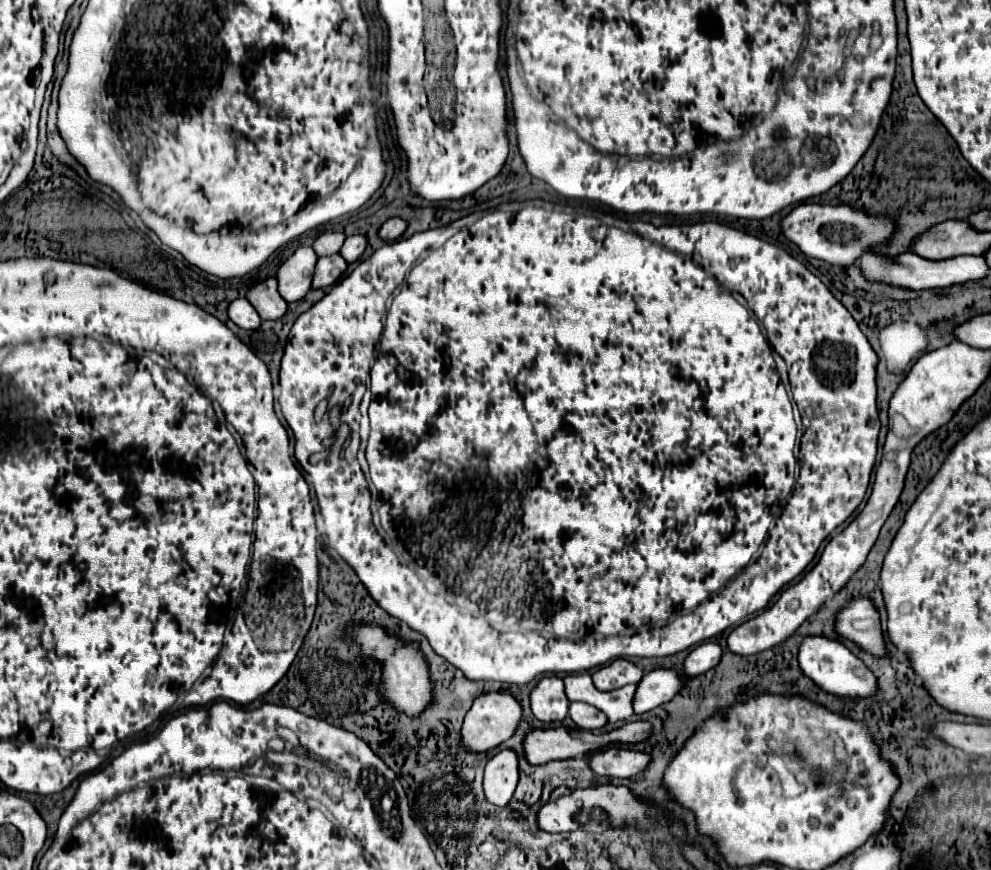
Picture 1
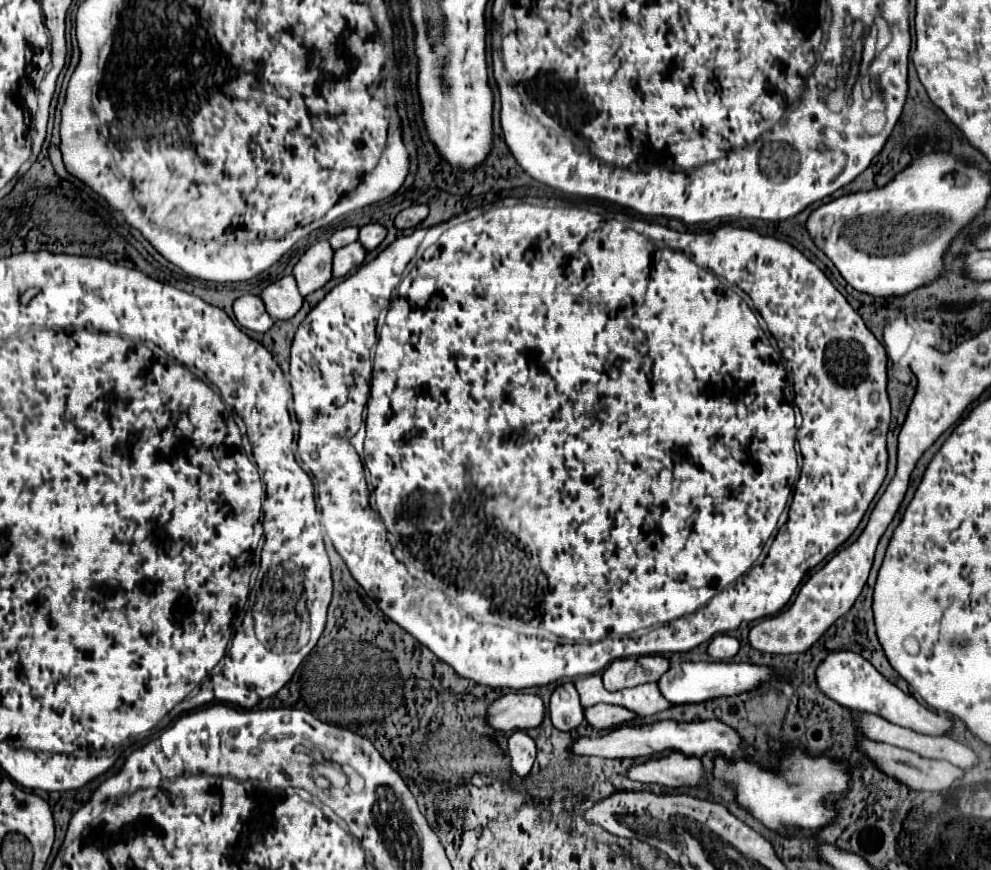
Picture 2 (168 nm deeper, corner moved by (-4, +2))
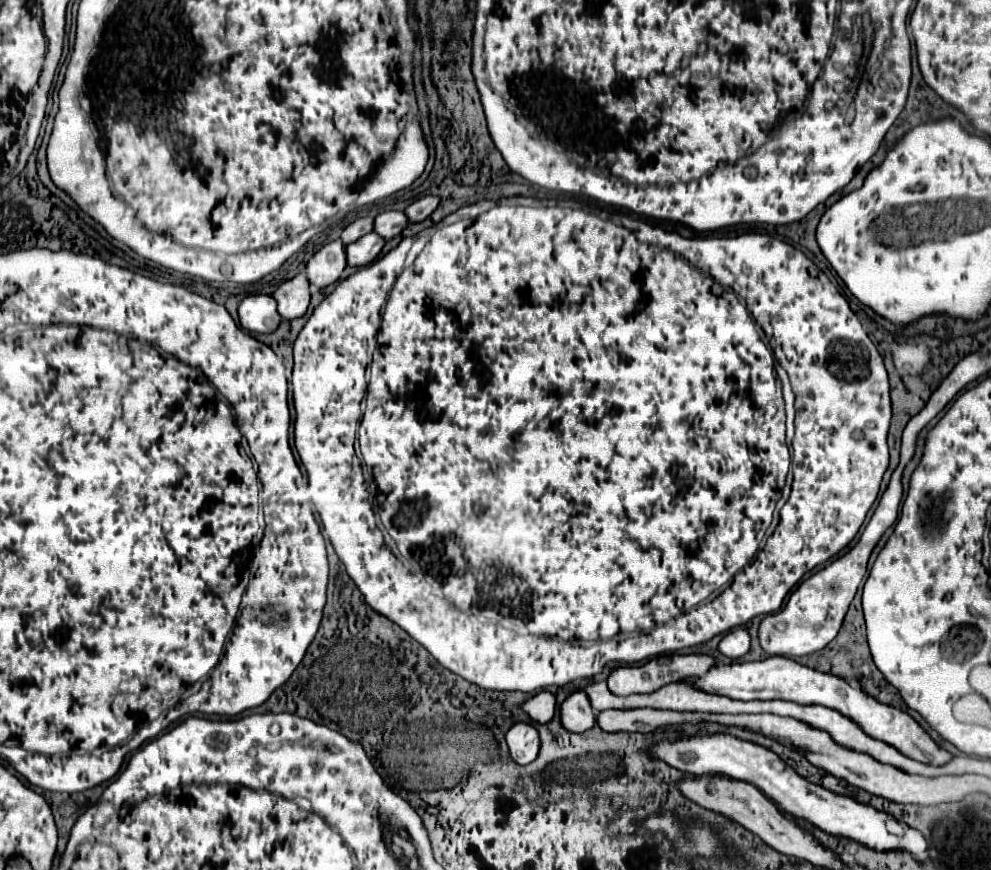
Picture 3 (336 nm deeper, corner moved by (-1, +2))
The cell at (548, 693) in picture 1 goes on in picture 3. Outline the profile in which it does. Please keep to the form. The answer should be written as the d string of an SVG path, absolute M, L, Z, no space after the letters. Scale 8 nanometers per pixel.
M574 692L562 702L562 726L570 732L586 732L596 724L596 714L586 692Z

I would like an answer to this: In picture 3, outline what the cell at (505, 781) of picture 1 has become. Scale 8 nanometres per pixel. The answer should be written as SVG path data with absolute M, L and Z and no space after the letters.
M516 722L506 734L506 742L514 762L524 766L536 760L540 748L540 734L532 722Z

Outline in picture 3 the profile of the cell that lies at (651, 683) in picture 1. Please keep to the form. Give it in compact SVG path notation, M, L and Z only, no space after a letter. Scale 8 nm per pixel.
M770 656L760 662L748 662L748 664L716 664L706 676L698 680L688 680L692 684L698 684L698 688L706 688L708 692L730 696L734 700L790 700L796 704L820 704L826 708L832 708L840 712L842 716L850 718L854 724L858 724L868 736L882 740L890 746L894 746L904 756L910 756L912 760L942 766L948 764L954 756L940 748L924 730L922 726L908 716L906 712L898 708L890 708L872 696L868 696L864 690L850 686L846 680L838 680L838 676L814 672L812 668L806 668L790 658L784 656Z

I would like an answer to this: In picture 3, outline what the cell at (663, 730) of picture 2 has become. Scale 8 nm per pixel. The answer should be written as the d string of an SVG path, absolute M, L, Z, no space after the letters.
M714 734L714 736L696 736L684 738L676 742L660 742L652 748L652 756L668 762L670 766L682 770L692 776L726 776L732 780L754 784L768 800L772 800L778 810L790 818L802 818L810 822L814 828L830 834L850 838L874 852L910 852L920 854L928 848L926 838L920 830L910 828L908 824L900 824L894 816L874 810L872 806L860 804L848 796L838 796L822 786L810 784L802 776L798 776L790 766L786 766L780 756L772 750L762 748L752 742L744 742L730 734Z

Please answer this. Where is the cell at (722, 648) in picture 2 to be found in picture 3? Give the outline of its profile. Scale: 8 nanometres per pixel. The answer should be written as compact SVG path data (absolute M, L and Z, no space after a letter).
M736 628L732 632L728 632L722 642L720 642L720 652L728 658L740 658L750 650L750 634L746 628Z

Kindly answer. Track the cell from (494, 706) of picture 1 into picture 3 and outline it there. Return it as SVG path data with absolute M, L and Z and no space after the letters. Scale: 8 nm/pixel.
M548 690L532 696L530 700L526 700L526 704L522 706L530 718L534 722L540 722L540 724L546 724L554 718L554 712L556 712L556 696Z

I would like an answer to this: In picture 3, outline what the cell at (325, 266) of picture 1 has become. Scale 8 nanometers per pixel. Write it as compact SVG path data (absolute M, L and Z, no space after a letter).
M370 232L362 236L362 240L356 240L346 248L348 252L348 266L368 266L370 262L376 260L380 250L384 248L386 240L378 236L376 232Z

